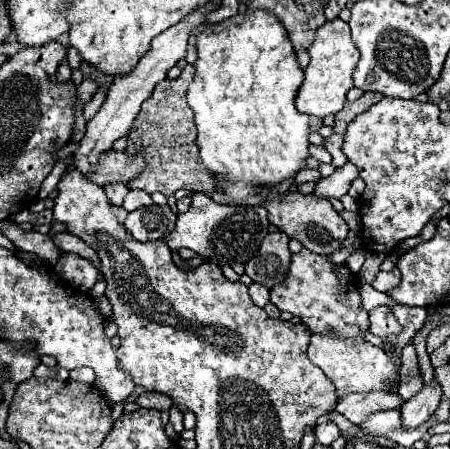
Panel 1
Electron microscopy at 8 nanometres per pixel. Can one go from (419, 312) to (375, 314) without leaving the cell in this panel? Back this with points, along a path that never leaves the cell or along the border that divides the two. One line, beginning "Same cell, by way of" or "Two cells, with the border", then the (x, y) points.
Two cells, with the border (387, 341), (402, 330), (402, 326), (396, 319), (392, 308)

